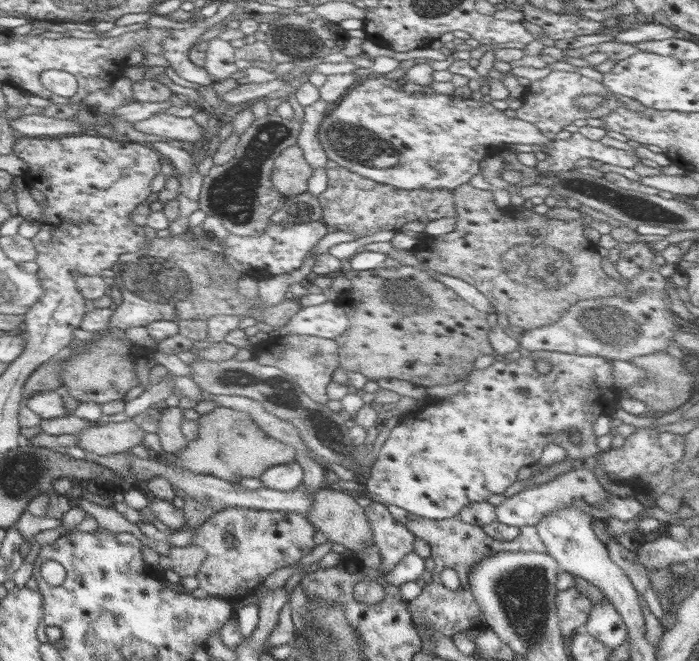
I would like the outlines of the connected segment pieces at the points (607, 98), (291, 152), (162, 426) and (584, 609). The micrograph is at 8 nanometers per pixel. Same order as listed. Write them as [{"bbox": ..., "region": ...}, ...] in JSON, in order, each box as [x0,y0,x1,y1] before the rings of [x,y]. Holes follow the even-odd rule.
[{"bbox":[515,71,622,141],"region":[[[551,71],[540,79],[530,81],[525,86],[524,94],[521,96],[522,106],[515,109],[516,118],[533,124],[543,134],[545,139],[549,141],[554,140],[555,134],[561,132],[563,126],[571,124],[573,120],[577,120],[577,118],[585,119],[590,116],[599,119],[607,115],[609,111],[613,111],[613,109],[622,106],[622,103],[613,94],[610,94],[609,90],[605,90],[605,88],[600,82],[582,76],[576,71]],[[587,94],[597,94],[597,96],[603,98],[603,101],[592,112],[583,112],[583,110],[579,109],[573,103],[575,96],[587,96]]]},{"bbox":[270,144,312,198],"region":[[[293,144],[275,160],[270,182],[279,196],[289,198],[306,191],[306,182],[312,172],[303,159],[302,151]]]},{"bbox":[155,407,188,455],"region":[[[167,407],[161,410],[161,416],[157,417],[157,433],[155,434],[160,441],[163,455],[175,454],[186,448],[188,442],[180,431],[183,419],[179,407]]]},{"bbox":[554,587,591,638],"region":[[[573,587],[557,591],[554,599],[560,634],[563,638],[568,638],[573,630],[579,631],[585,625],[591,602]]]}]

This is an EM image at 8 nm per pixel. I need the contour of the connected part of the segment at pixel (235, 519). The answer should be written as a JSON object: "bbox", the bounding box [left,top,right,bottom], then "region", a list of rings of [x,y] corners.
{"bbox":[189,507,316,598],"region":[[[227,507],[213,512],[199,526],[193,528],[189,545],[199,546],[205,552],[205,559],[194,574],[198,587],[207,592],[209,597],[226,598],[229,596],[246,596],[253,594],[256,587],[277,568],[291,566],[302,556],[309,554],[316,545],[313,543],[315,528],[307,523],[304,515],[291,511],[253,510],[241,507]]]}

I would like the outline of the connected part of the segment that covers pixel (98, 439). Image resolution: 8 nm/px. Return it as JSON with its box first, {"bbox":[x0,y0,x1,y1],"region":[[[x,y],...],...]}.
{"bbox":[75,419,145,457],"region":[[[130,419],[105,422],[105,424],[97,424],[85,429],[81,433],[75,433],[78,447],[97,456],[105,457],[142,445],[145,434],[139,425],[135,425]]]}

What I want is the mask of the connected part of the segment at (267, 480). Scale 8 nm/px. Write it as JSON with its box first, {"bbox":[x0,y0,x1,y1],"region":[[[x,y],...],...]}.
{"bbox":[259,461,303,492],"region":[[[299,461],[293,463],[278,464],[270,466],[259,475],[259,482],[265,488],[271,488],[279,492],[291,492],[295,490],[301,479],[303,478],[303,470]]]}

